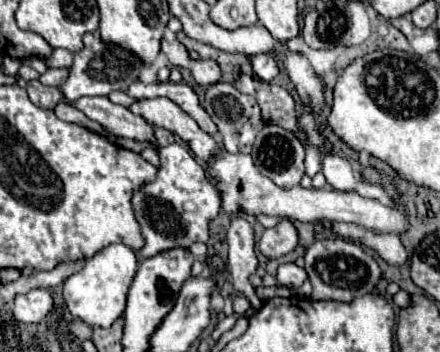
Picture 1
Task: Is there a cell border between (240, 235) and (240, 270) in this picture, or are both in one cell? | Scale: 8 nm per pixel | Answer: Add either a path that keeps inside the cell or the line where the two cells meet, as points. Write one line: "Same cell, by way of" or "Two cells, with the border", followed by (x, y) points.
Same cell, by way of (247, 251)

